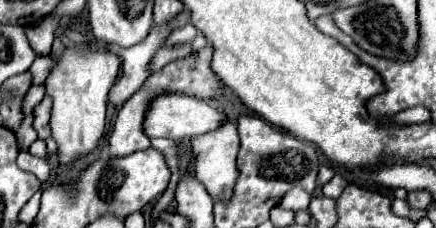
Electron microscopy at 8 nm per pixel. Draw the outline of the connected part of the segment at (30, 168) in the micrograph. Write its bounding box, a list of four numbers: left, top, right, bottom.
[16,152,51,184]

